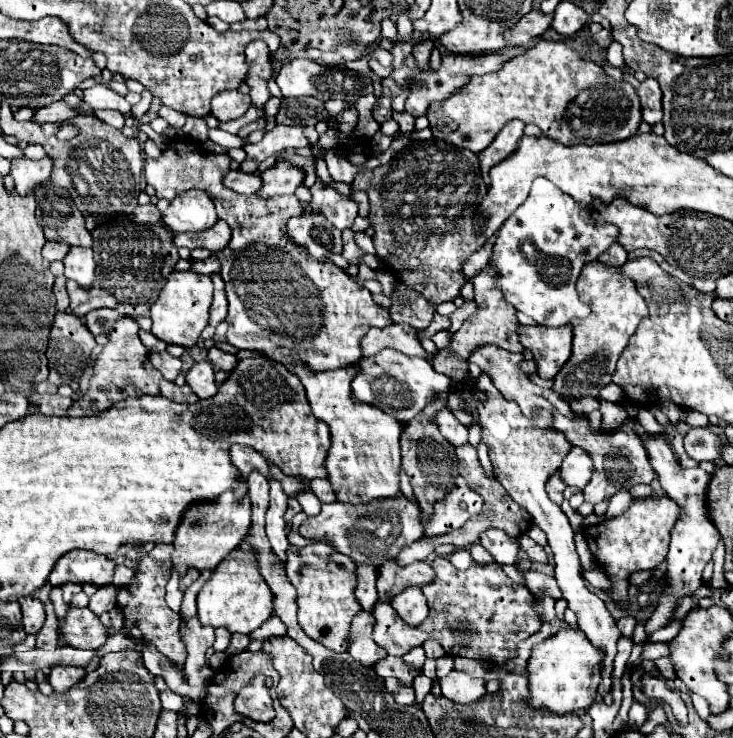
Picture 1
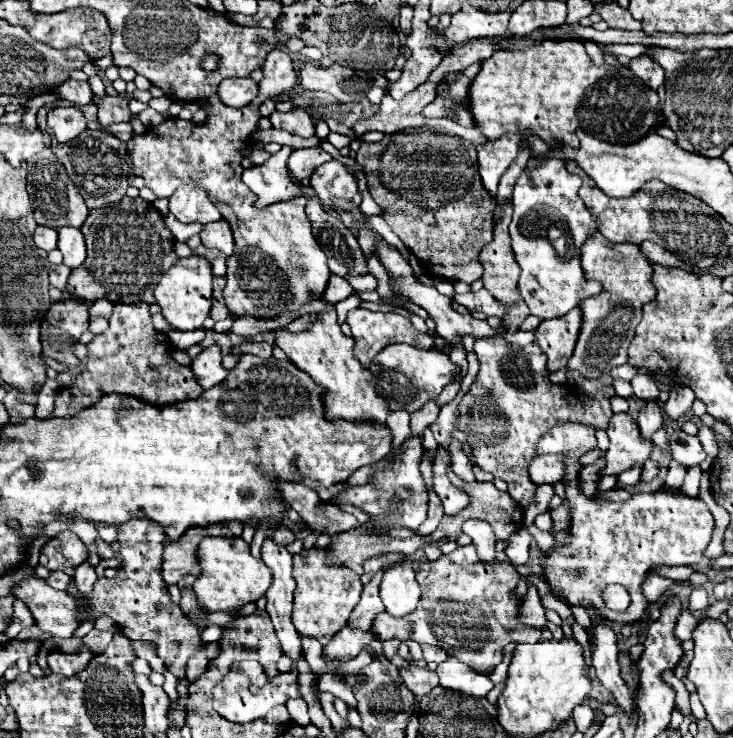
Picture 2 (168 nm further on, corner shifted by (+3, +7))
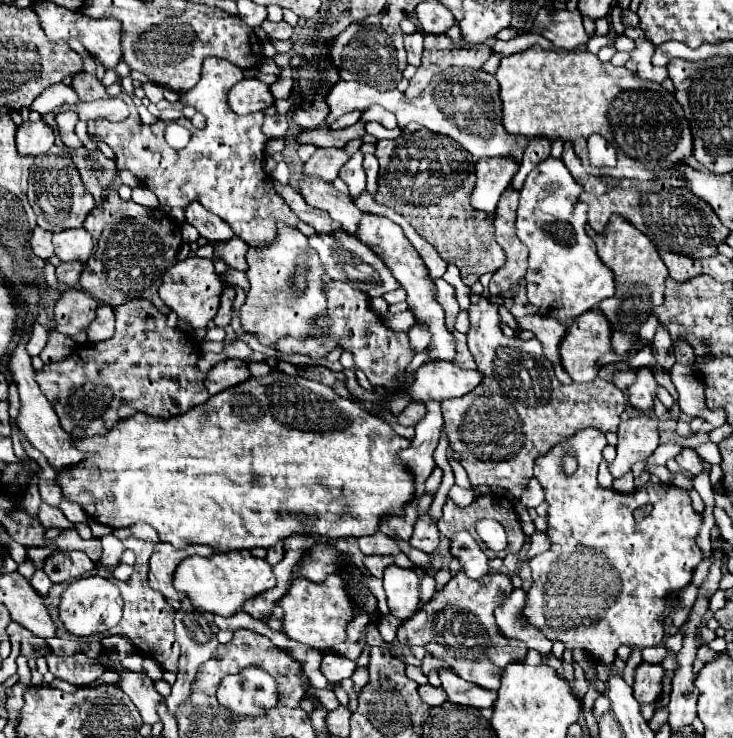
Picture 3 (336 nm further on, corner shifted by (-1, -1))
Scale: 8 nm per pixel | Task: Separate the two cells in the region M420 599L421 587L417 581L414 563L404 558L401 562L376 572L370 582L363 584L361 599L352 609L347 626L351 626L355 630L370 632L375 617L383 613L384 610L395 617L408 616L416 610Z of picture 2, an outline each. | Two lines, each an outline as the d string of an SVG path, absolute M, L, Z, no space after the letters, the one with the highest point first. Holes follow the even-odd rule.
M404 558L385 568L379 595L389 615L403 617L415 611L421 599L421 587L414 563Z
M385 569L376 572L371 581L363 584L360 601L357 602L349 616L347 626L355 630L370 632L376 616L385 610L379 595L379 585Z

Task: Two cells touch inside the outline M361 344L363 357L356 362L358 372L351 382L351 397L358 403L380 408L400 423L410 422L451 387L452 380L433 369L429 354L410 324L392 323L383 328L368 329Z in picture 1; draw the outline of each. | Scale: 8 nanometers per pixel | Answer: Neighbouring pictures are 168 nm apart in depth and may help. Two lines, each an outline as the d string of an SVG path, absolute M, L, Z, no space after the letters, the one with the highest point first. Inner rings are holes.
M392 323L383 328L368 329L361 339L363 357L374 356L383 349L392 349L410 357L429 359L416 334L406 323Z
M383 349L374 356L362 357L356 362L358 369L351 382L351 397L362 404L371 404L400 423L410 422L421 416L426 405L445 394L452 380L446 374L433 369L431 360L410 357L392 349Z

